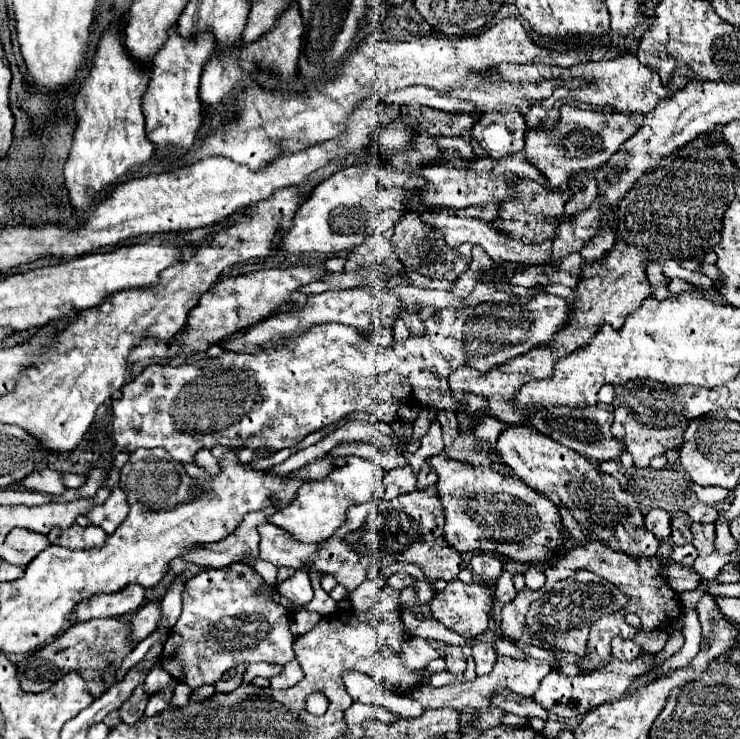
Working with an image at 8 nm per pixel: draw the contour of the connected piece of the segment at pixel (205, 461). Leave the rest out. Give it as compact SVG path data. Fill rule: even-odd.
M201 450L197 456L195 456L195 464L199 466L199 468L203 468L207 474L215 474L217 470L219 470L219 464L217 464L217 460L213 458L213 454L211 454L211 450Z

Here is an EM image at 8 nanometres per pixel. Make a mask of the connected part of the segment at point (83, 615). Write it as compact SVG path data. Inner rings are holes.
M131 584L115 594L91 596L91 600L81 600L75 612L69 614L69 622L85 622L91 618L117 618L135 612L141 606L145 590L139 584Z

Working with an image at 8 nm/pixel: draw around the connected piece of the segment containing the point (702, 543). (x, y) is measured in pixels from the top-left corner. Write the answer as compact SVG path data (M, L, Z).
M693 524L693 536L695 540L693 546L697 548L697 554L699 556L707 556L715 550L715 524Z

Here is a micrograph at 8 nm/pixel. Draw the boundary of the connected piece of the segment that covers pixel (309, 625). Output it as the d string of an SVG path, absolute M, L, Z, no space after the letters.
M297 612L297 614L293 614L289 628L295 636L299 636L299 634L313 630L319 620L321 620L321 614L317 614L317 612Z

